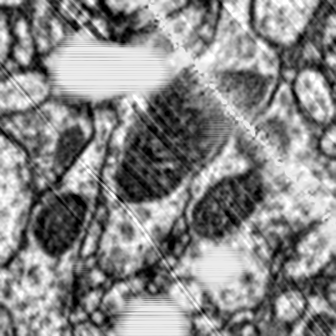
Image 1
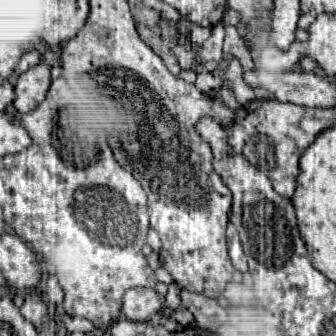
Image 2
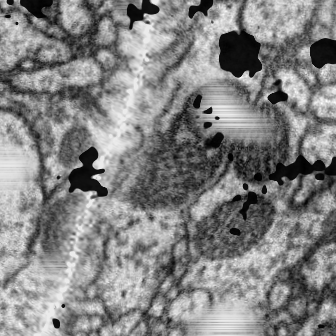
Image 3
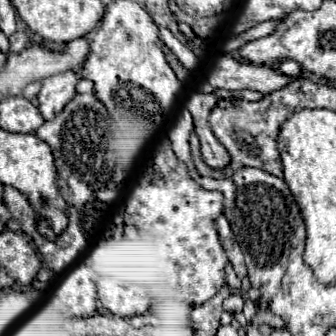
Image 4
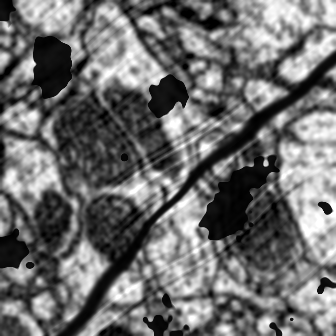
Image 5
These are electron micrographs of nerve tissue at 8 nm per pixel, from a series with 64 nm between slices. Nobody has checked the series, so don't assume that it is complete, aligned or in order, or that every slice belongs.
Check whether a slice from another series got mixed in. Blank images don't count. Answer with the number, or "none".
none

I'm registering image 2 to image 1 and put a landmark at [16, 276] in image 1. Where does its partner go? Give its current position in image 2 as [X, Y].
[310, 282]

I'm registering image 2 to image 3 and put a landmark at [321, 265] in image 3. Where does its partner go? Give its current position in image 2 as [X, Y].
[14, 259]

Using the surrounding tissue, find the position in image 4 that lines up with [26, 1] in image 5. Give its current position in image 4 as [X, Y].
[25, 2]

